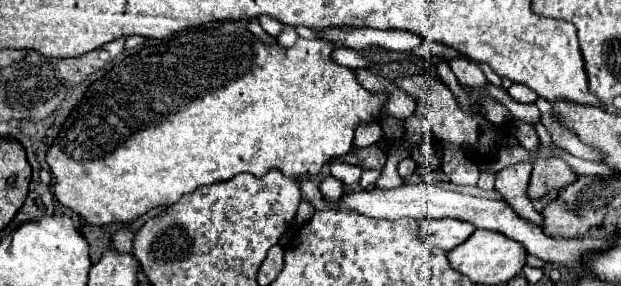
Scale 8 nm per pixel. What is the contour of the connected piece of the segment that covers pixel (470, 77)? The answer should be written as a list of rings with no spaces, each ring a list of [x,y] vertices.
[[[455,58],[449,62],[449,66],[451,66],[453,74],[457,76],[459,84],[463,84],[463,86],[481,86],[487,82],[479,64],[471,62],[469,58]]]

